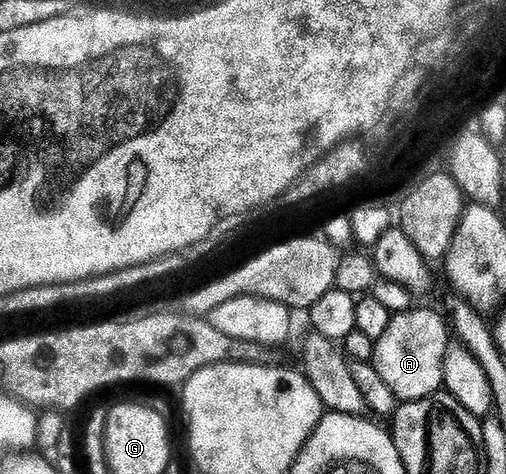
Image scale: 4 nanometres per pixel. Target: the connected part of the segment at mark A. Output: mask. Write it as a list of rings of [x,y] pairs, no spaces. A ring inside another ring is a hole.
[[[416,306],[393,315],[386,334],[376,341],[374,363],[378,374],[382,374],[390,390],[394,390],[397,401],[421,400],[437,395],[444,388],[444,359],[449,347],[449,321],[428,308]]]

